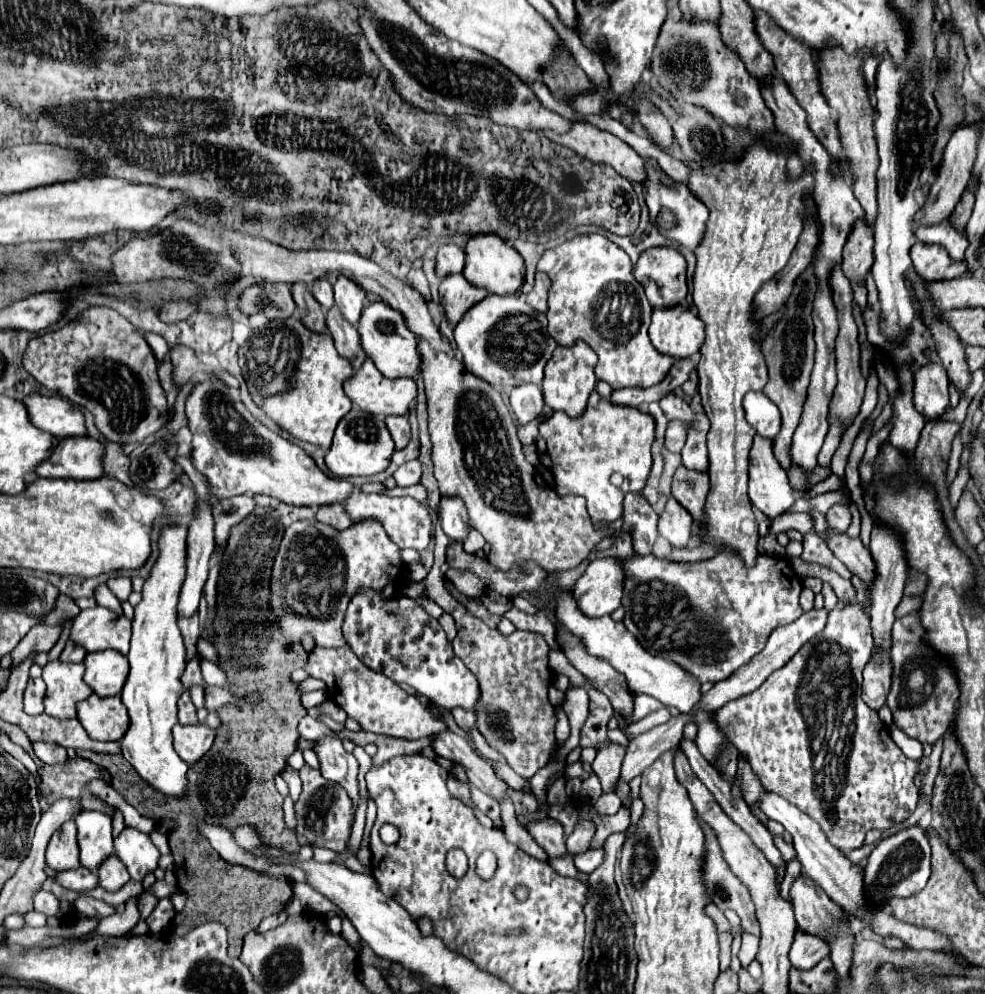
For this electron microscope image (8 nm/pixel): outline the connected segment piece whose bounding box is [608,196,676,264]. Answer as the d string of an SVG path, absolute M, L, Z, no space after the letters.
M640 196L640 206L642 206L642 216L640 216L640 226L638 230L630 236L630 238L620 238L620 236L610 236L610 240L614 240L628 256L630 260L636 264L640 254L646 250L646 248L652 248L652 246L676 246L664 238L660 238L660 232L656 230L656 226L652 226L650 218L648 218L648 208L644 204L644 196Z

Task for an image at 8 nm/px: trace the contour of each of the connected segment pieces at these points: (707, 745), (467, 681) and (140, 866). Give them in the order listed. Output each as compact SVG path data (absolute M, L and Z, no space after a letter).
M696 712L694 722L698 724L698 736L696 736L696 746L698 750L704 754L704 758L714 764L716 760L716 750L720 746L720 742L726 742L728 738L716 728L714 720L712 720L714 712Z
M360 590L356 598L352 598L348 606L348 618L344 622L344 638L348 646L352 646L354 654L372 670L386 674L394 682L406 682L416 688L418 694L426 696L432 704L452 712L454 708L462 708L466 712L476 712L476 702L480 698L480 686L474 674L464 666L464 662L454 654L452 644L448 642L442 626L436 618L430 618L412 598L398 600L382 600L382 594L372 594L372 590Z
M126 826L114 838L114 850L116 856L126 864L132 880L142 880L148 872L154 872L158 866L160 852L152 844L150 836L136 828Z

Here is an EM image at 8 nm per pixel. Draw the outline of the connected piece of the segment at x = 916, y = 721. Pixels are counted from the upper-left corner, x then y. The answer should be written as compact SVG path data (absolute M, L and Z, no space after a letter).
M916 614L898 618L892 628L892 686L886 706L894 714L894 724L918 742L934 744L948 730L956 704L960 698L960 684L954 666L944 662L944 658L926 642L926 630Z

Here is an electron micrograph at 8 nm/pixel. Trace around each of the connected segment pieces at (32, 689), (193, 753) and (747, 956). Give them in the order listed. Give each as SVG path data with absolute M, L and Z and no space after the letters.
M42 678L28 680L26 692L24 692L24 710L28 714L42 714L44 712L44 704L42 704L44 692L46 692L46 686L44 686Z
M176 724L172 734L174 734L174 750L186 764L198 762L210 750L214 740L214 732L204 724L194 726Z
M744 932L742 934L742 941L740 952L738 952L738 958L740 958L740 962L742 962L742 966L746 968L752 960L754 960L754 956L756 956L756 952L759 949L759 941L760 938Z

